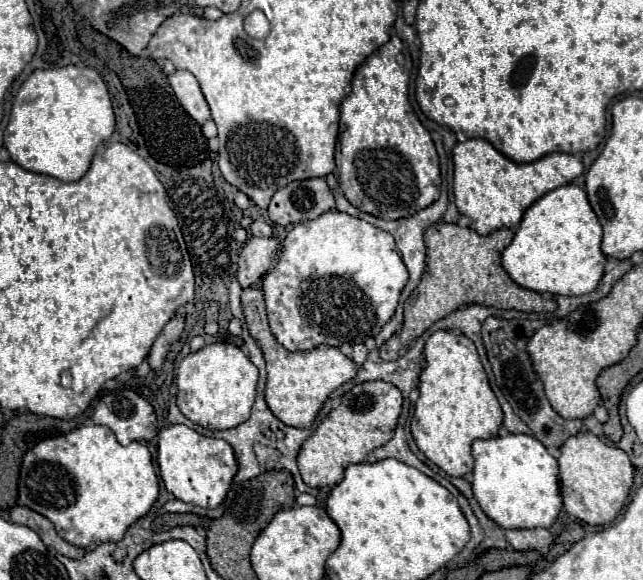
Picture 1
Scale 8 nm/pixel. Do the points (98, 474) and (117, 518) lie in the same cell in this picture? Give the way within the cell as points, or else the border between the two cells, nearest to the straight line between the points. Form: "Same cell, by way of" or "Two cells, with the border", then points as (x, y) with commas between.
Same cell, by way of (110, 494)

